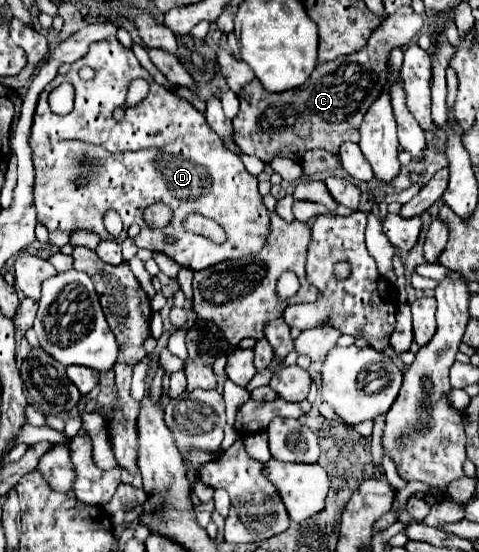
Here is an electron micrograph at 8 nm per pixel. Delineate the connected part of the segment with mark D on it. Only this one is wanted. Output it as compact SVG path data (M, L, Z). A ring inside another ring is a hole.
M109 37L103 41L93 43L85 56L87 66L95 71L95 79L81 81L79 79L79 65L73 65L69 73L57 75L39 95L35 119L31 127L31 151L33 151L33 167L35 167L35 187L33 187L33 199L35 199L35 211L37 221L47 227L47 231L67 231L69 235L75 231L95 231L101 239L115 239L117 243L123 243L129 235L127 229L131 225L139 225L139 235L133 237L137 247L149 249L153 253L165 253L167 257L175 259L185 269L207 269L215 263L227 261L227 259L243 259L251 257L257 251L263 249L263 243L267 243L267 235L271 233L271 221L269 211L263 205L263 197L257 191L257 177L251 175L241 157L227 151L221 143L221 137L207 127L205 115L199 113L191 103L185 99L175 97L169 89L157 85L153 77L139 65L137 57L131 49L125 49L115 37ZM137 77L143 77L149 81L149 95L137 103L135 107L125 109L125 117L117 123L111 115L115 107L123 107L127 101L127 89L129 83ZM61 83L71 83L75 87L75 107L69 115L53 115L47 105L47 95L59 87ZM163 203L173 211L173 219L169 225L157 229L149 227L143 219L145 205ZM107 211L117 211L123 219L123 233L119 237L113 237L107 233L103 225L103 217ZM187 213L201 213L213 221L217 221L227 241L223 245L213 243L211 239L195 233L187 233L181 225ZM169 235L175 241L165 243L163 237Z

